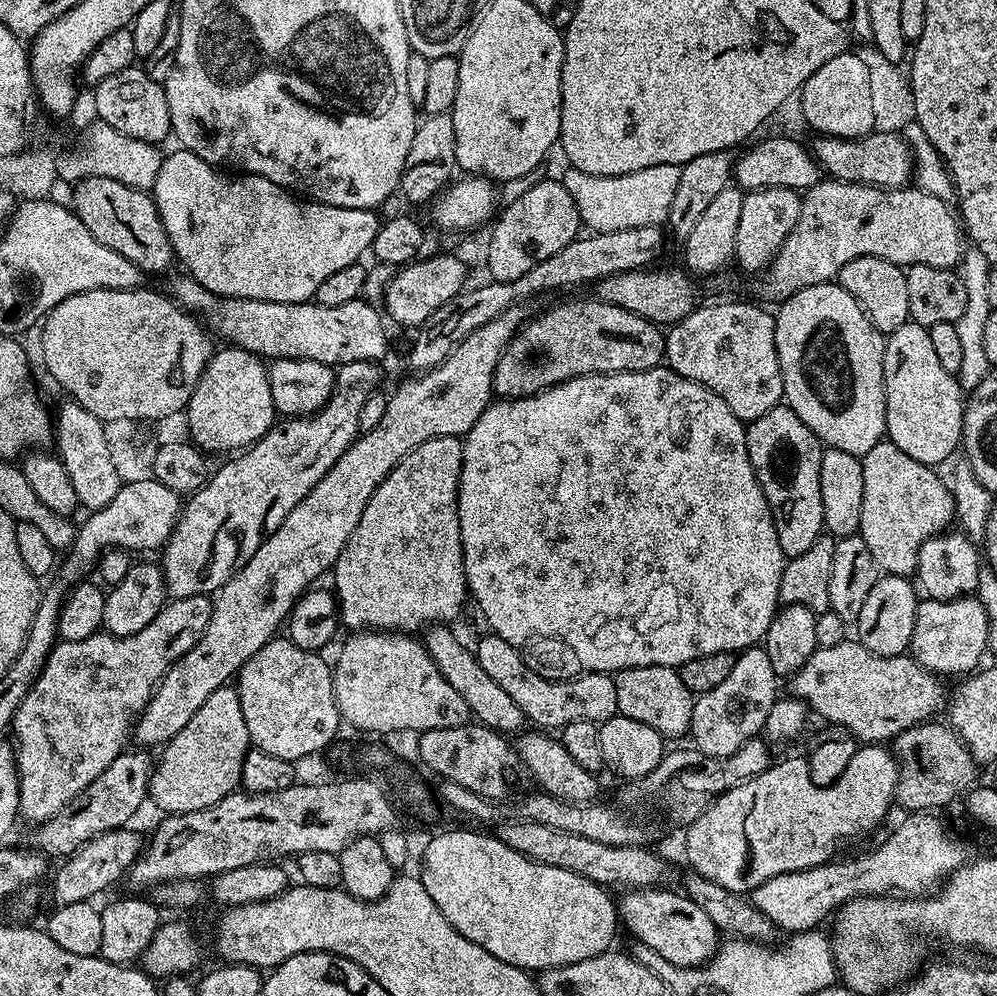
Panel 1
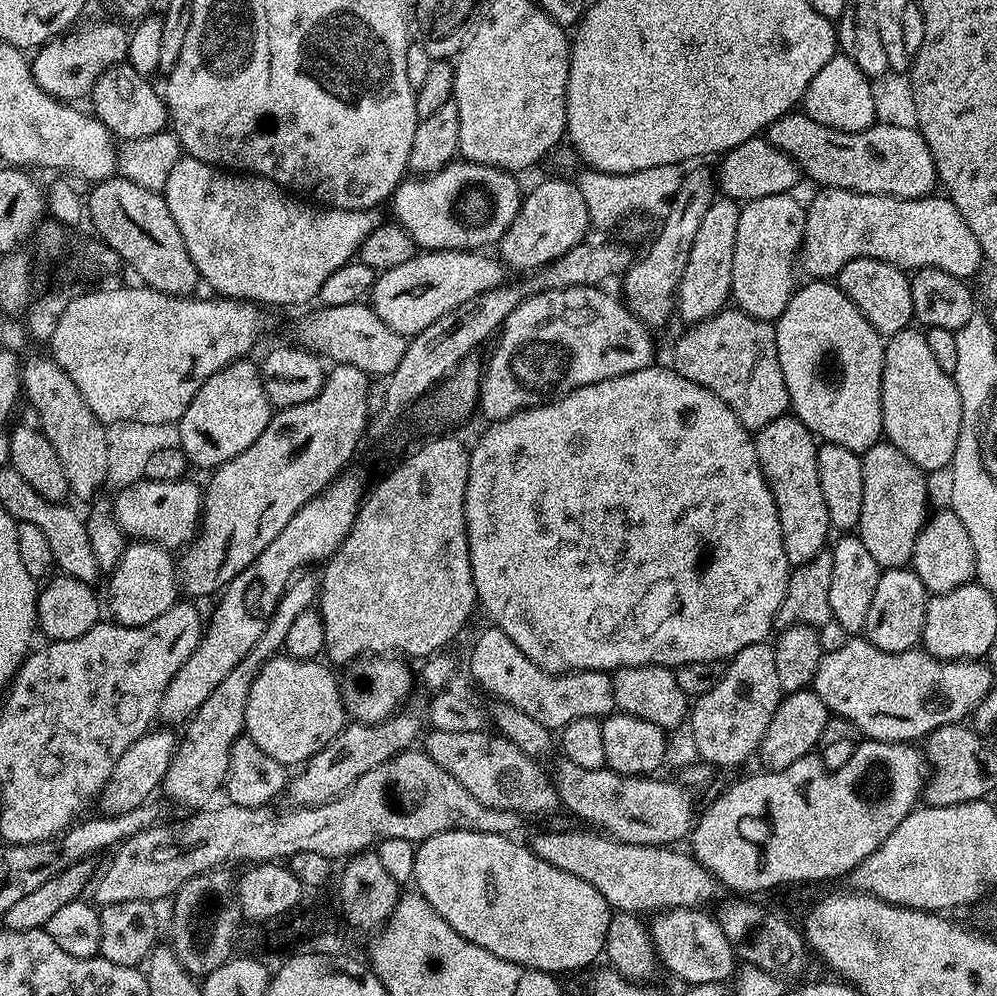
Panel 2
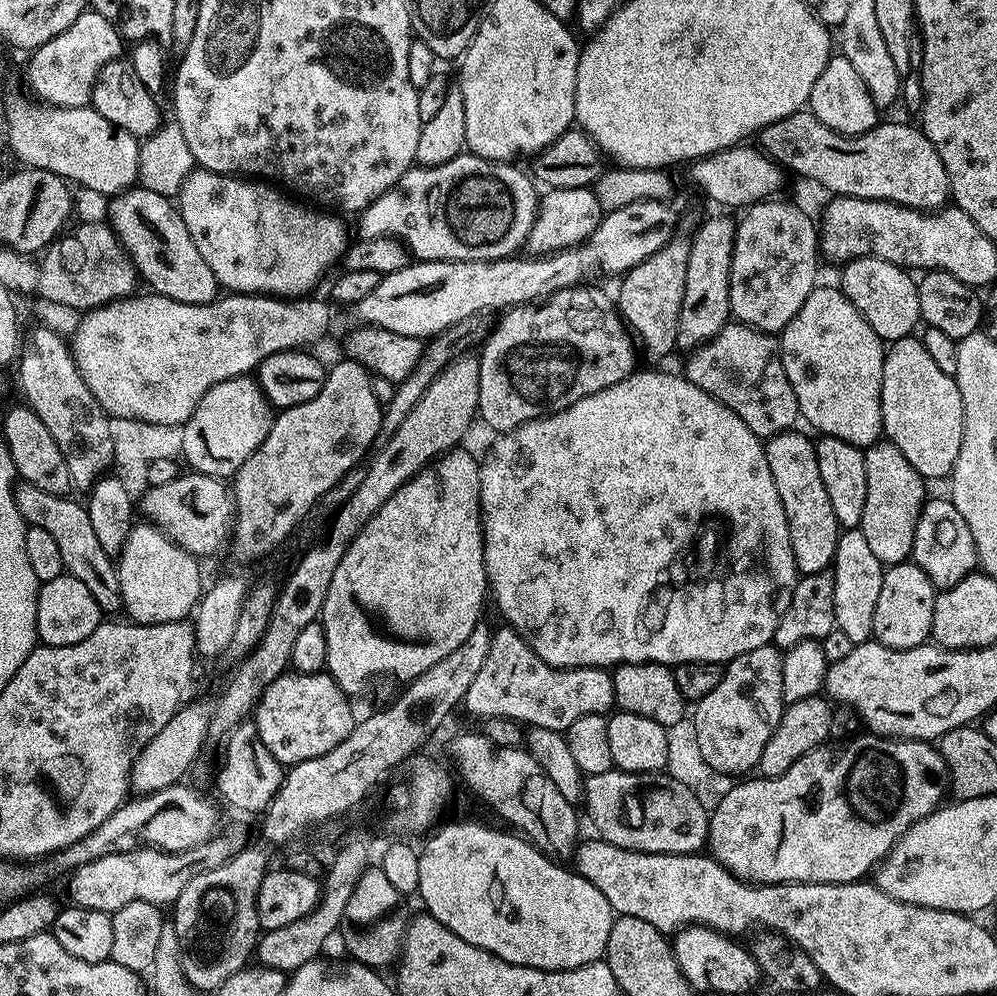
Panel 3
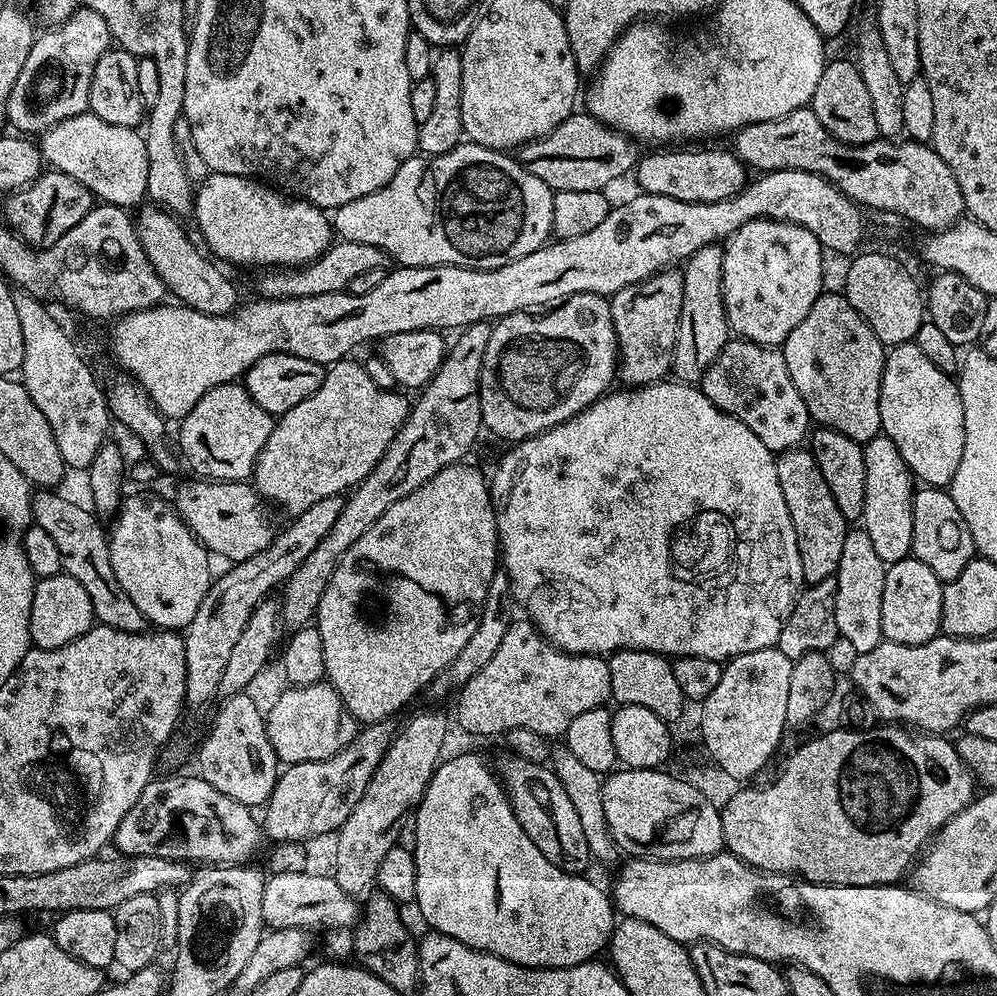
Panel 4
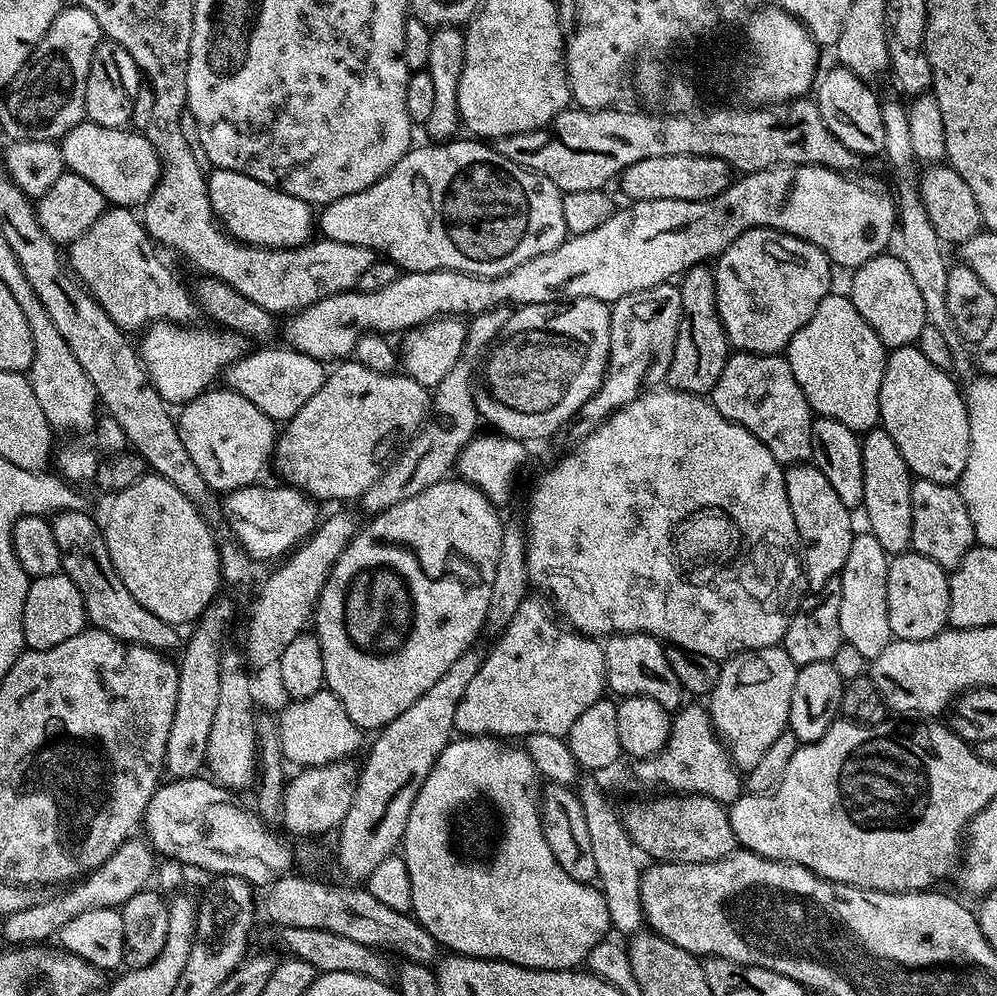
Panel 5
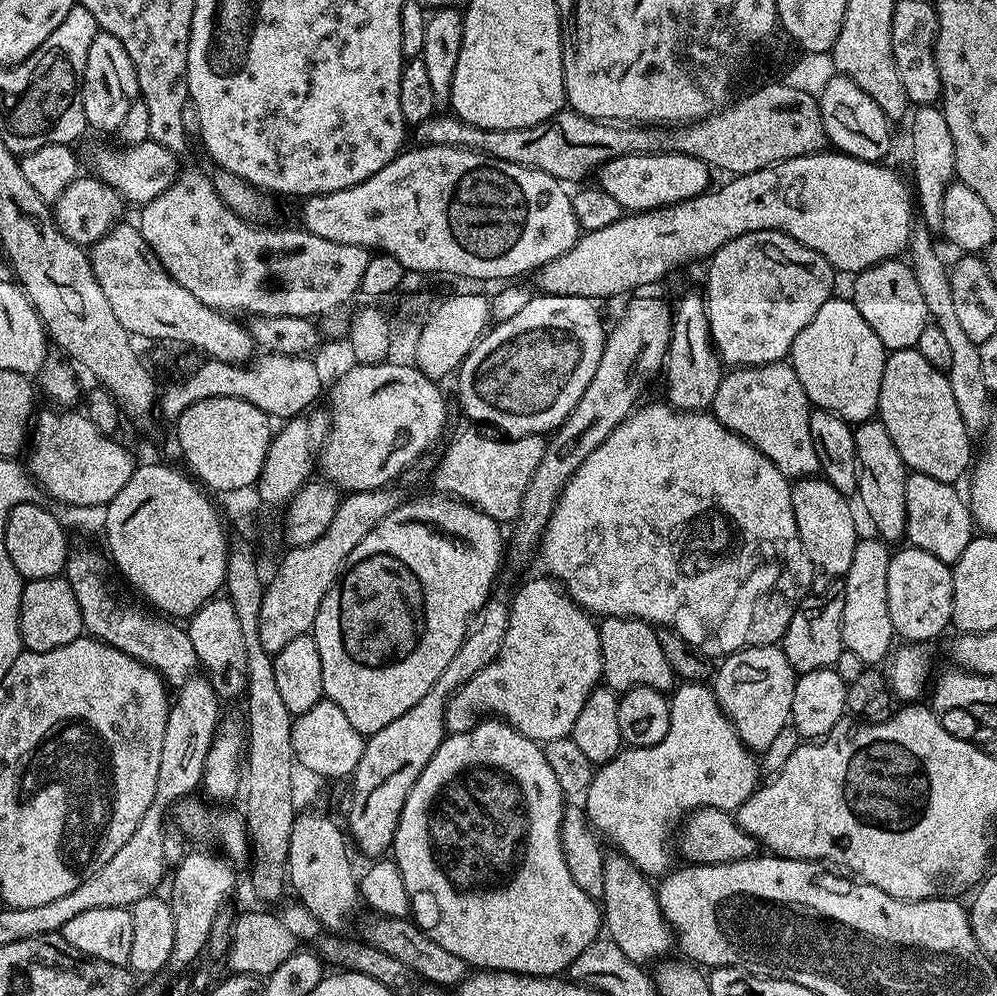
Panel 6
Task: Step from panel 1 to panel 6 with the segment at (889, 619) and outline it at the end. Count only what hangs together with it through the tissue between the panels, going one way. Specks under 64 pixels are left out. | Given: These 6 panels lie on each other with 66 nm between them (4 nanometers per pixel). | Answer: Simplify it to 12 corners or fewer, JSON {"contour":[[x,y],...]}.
{"contour":[[904,546],[886,570],[892,631],[924,642],[952,624],[952,570]]}

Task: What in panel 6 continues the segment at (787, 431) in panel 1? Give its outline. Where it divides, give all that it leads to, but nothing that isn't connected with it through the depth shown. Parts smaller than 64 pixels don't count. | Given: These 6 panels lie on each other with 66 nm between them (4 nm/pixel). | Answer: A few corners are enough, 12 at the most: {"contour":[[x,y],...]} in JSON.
{"contour":[[823,478],[792,484],[794,522],[825,592],[858,539],[849,497]]}

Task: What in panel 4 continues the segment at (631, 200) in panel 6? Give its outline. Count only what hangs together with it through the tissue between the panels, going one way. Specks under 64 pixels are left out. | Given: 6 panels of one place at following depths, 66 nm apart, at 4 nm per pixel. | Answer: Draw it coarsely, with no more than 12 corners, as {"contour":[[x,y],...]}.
{"contour":[[652,150],[641,193],[713,204],[744,191],[735,151]]}

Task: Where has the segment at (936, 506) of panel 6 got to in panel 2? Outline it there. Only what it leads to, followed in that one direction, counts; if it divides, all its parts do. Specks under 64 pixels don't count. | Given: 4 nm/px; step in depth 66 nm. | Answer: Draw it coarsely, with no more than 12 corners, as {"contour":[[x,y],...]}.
{"contour":[[933,511],[910,567],[937,596],[976,579],[966,526]]}

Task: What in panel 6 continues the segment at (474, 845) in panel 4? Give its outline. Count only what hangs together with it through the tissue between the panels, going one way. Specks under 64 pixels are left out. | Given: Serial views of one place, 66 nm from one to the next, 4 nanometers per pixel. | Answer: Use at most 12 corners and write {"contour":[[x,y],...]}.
{"contour":[[445,735],[390,849],[473,969],[560,976],[602,932],[537,741]]}

